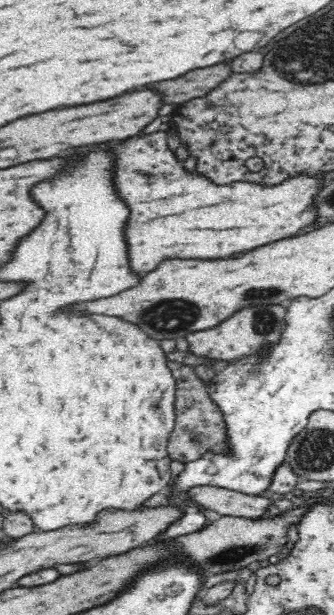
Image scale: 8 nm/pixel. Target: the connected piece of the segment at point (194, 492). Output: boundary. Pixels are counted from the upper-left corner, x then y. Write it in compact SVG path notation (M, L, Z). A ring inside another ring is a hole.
M212 485L190 487L186 494L202 508L212 509L222 516L262 519L266 509L272 505L272 500L269 498L246 495Z

